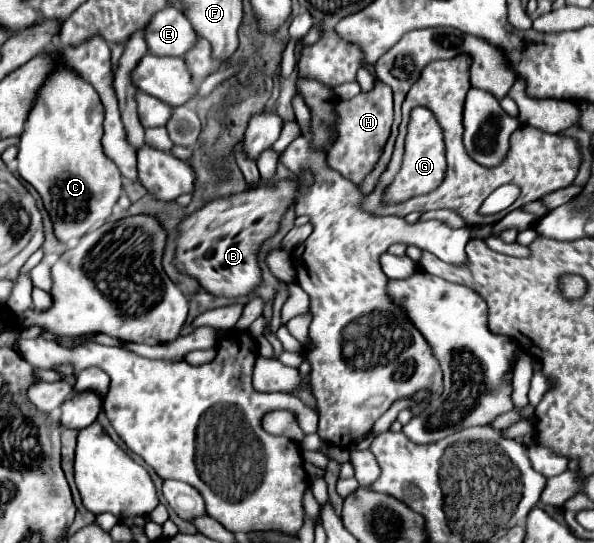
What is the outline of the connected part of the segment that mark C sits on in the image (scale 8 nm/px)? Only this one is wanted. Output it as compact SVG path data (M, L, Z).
M57 64L55 70L45 78L39 88L33 108L27 114L25 130L21 138L21 156L17 154L19 174L27 180L43 198L43 206L51 216L55 238L63 244L75 244L85 232L101 226L112 214L113 207L123 190L123 177L112 160L103 152L103 118L105 106L99 100L99 94L89 82L85 82L73 68Z

